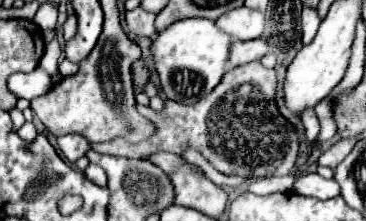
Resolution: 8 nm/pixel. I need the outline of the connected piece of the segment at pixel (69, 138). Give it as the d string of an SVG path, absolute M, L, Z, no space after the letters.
M65 134L57 138L57 144L69 162L75 162L77 158L85 156L85 152L89 150L89 142L79 134Z

